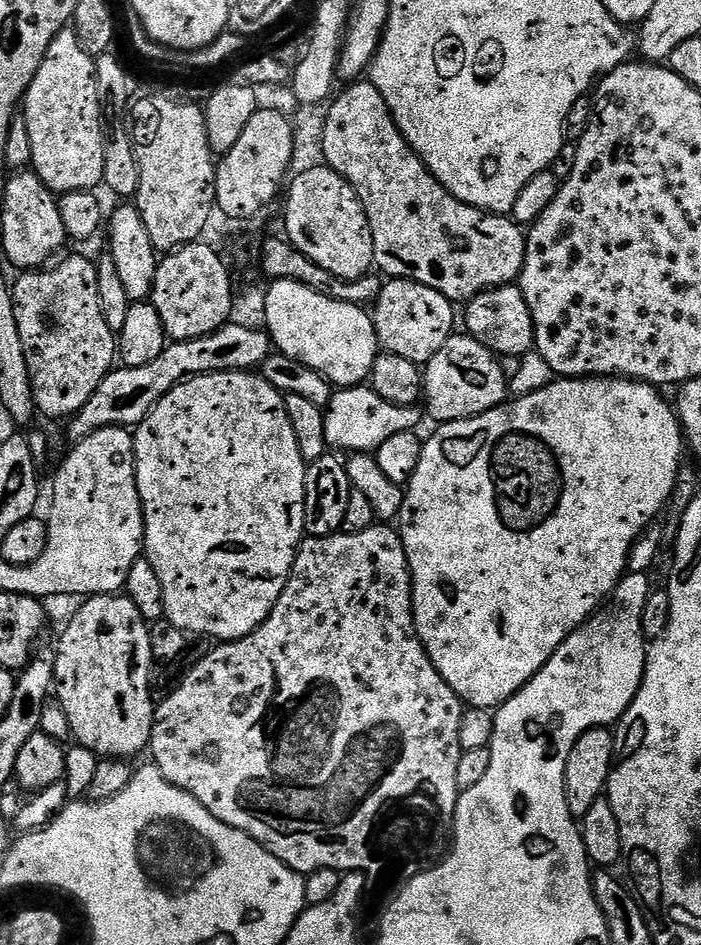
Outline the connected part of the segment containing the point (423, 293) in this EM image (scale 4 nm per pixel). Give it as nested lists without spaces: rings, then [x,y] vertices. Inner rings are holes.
[[[392,278],[381,287],[380,297],[374,301],[374,319],[376,321],[376,333],[380,339],[380,347],[383,351],[393,352],[402,358],[410,358],[410,362],[418,365],[425,365],[430,358],[434,358],[434,354],[438,354],[438,350],[442,350],[442,346],[446,346],[446,342],[454,334],[452,328],[458,324],[458,312],[455,312],[453,301],[445,298],[438,290],[434,290],[430,286],[422,286],[413,280],[402,280]]]

